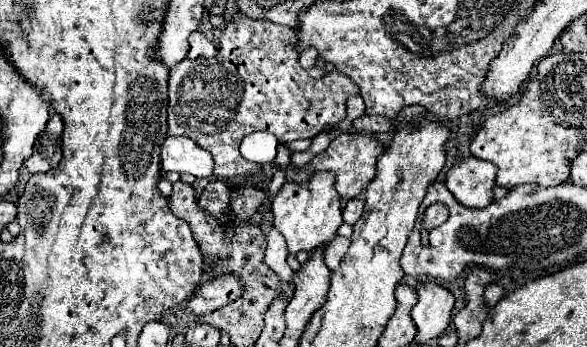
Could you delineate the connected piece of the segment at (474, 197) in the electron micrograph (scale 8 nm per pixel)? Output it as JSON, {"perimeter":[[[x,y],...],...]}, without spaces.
{"perimeter":[[[456,157],[446,177],[446,187],[464,207],[488,207],[494,201],[492,187],[496,165],[476,157]]]}

